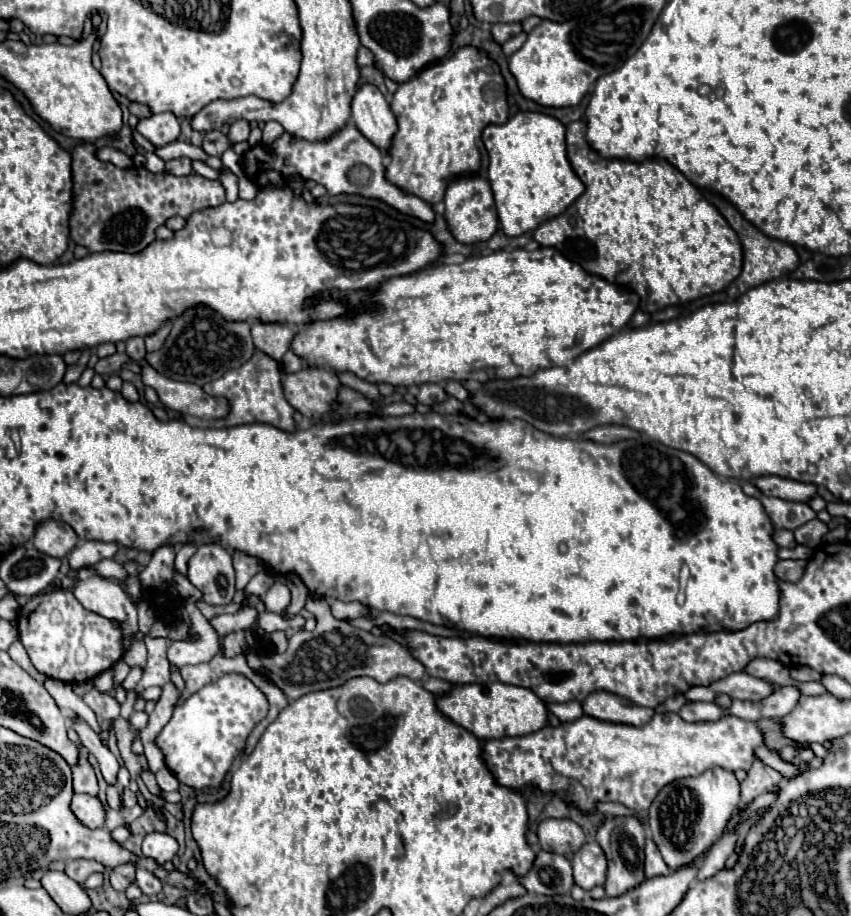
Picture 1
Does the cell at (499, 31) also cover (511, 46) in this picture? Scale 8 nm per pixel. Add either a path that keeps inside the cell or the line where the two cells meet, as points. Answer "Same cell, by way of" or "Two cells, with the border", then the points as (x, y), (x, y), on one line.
Two cells, with the border (501, 47), (502, 44), (505, 44), (510, 38), (517, 36), (518, 34), (520, 34), (520, 32), (523, 31)

